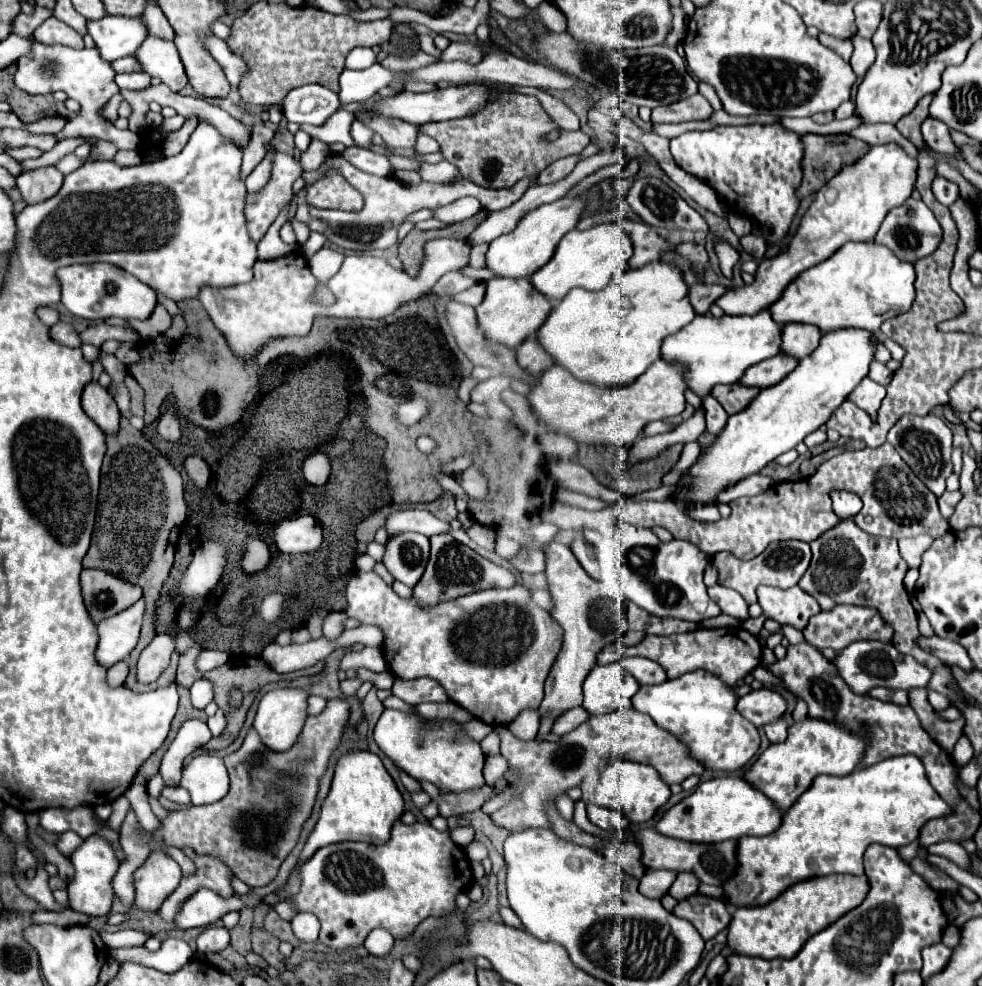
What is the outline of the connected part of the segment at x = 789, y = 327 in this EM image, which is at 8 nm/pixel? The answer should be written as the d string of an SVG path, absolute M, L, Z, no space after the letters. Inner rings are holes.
M802 322L786 324L782 334L782 352L802 360L804 356L816 350L820 338L822 338L822 330L818 330L818 326L814 324L802 324Z

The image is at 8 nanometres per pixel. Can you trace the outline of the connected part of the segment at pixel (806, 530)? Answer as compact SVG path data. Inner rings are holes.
M884 442L878 448L842 452L834 456L832 460L824 462L818 468L818 472L810 478L804 478L798 482L774 484L758 496L738 498L729 503L730 518L718 520L718 522L696 522L690 516L682 514L682 510L676 506L674 500L630 502L630 516L628 516L626 502L614 504L612 508L604 512L610 512L620 522L628 522L628 524L642 526L642 528L664 526L666 530L672 532L674 538L690 540L698 544L698 548L702 548L702 552L710 556L726 550L726 552L732 552L740 560L750 560L758 556L770 542L788 540L788 538L812 542L822 532L830 530L838 522L832 510L832 500L830 500L832 490L850 490L854 494L860 494L864 508L854 520L864 532L870 532L874 536L908 538L908 536L928 534L932 538L938 538L942 536L942 532L950 530L948 522L938 512L936 496L928 488L924 488L924 484L914 476L908 464L900 458L900 454L888 442Z

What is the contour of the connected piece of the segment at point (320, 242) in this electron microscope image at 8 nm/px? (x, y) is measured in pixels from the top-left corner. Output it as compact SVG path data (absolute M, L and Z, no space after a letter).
M310 232L310 238L302 244L302 254L306 258L312 258L312 254L318 252L324 244L326 244L326 238L324 236L320 236L318 232Z

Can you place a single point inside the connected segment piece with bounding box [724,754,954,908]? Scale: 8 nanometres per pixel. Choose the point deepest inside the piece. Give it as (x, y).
(826, 832)

